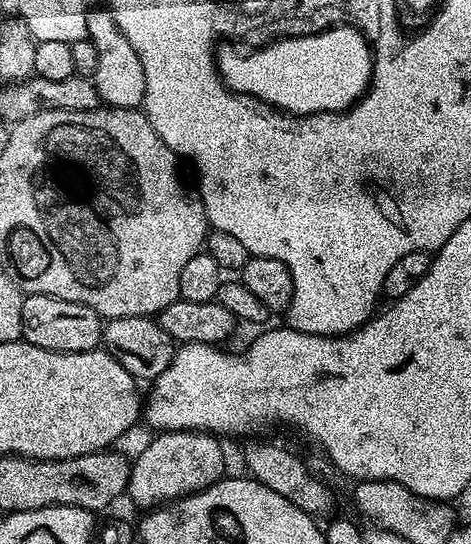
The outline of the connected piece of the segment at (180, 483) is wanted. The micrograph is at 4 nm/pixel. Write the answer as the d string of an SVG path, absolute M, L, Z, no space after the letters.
M181 429L175 433L169 431L159 432L157 435L154 435L154 438L147 443L146 446L142 449L142 454L138 458L133 458L132 464L130 466L130 483L128 486L128 497L131 497L136 504L142 508L142 511L149 511L157 506L165 505L167 501L174 501L177 497L187 497L190 493L199 493L201 489L206 489L210 485L214 485L217 481L221 481L223 477L227 476L228 469L226 469L226 457L222 454L222 445L217 436L212 433L205 431L195 431L192 429Z

